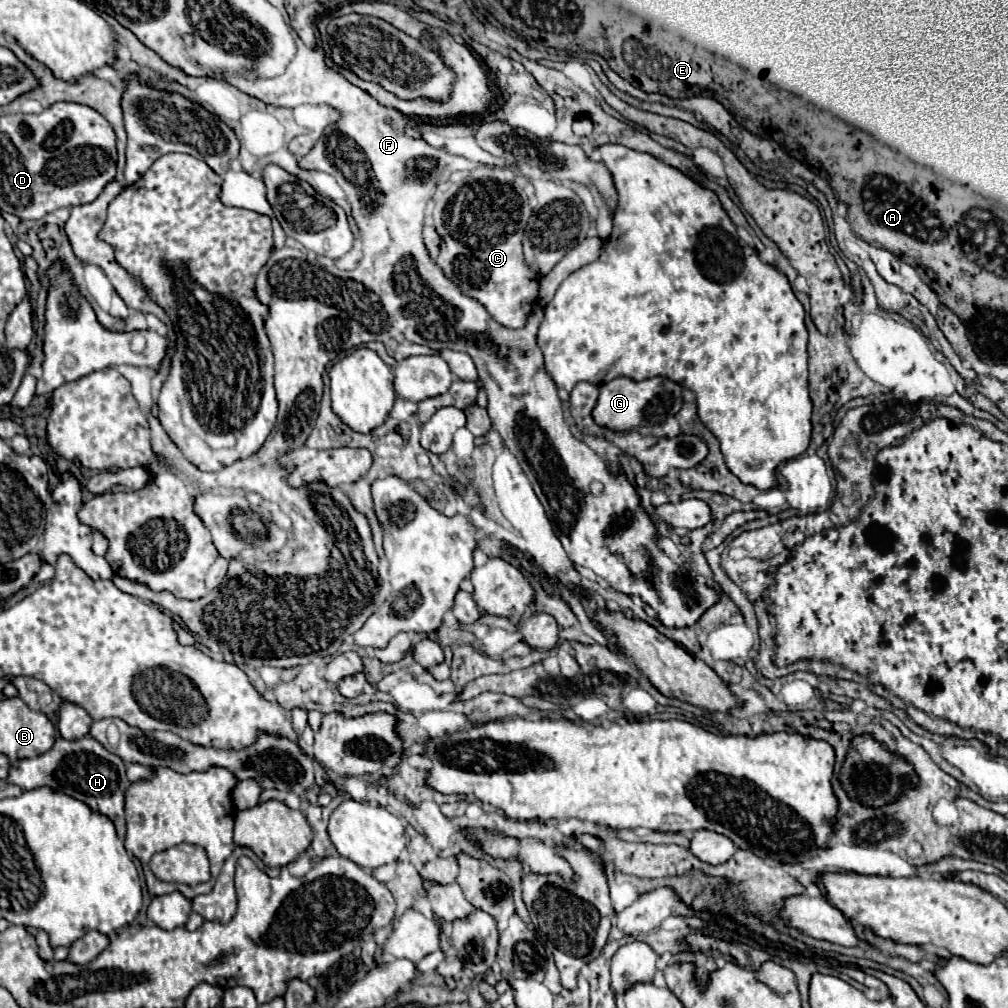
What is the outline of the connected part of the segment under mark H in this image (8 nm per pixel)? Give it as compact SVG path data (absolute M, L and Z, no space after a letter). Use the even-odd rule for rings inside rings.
M85 736L83 740L63 740L57 738L53 748L33 760L15 760L11 762L9 784L19 786L21 790L35 790L41 786L49 786L53 792L63 792L73 796L75 800L85 802L93 812L109 816L109 820L117 828L117 836L125 838L125 812L123 812L123 796L129 788L129 780L125 776L125 764L119 756L107 752L95 738Z

